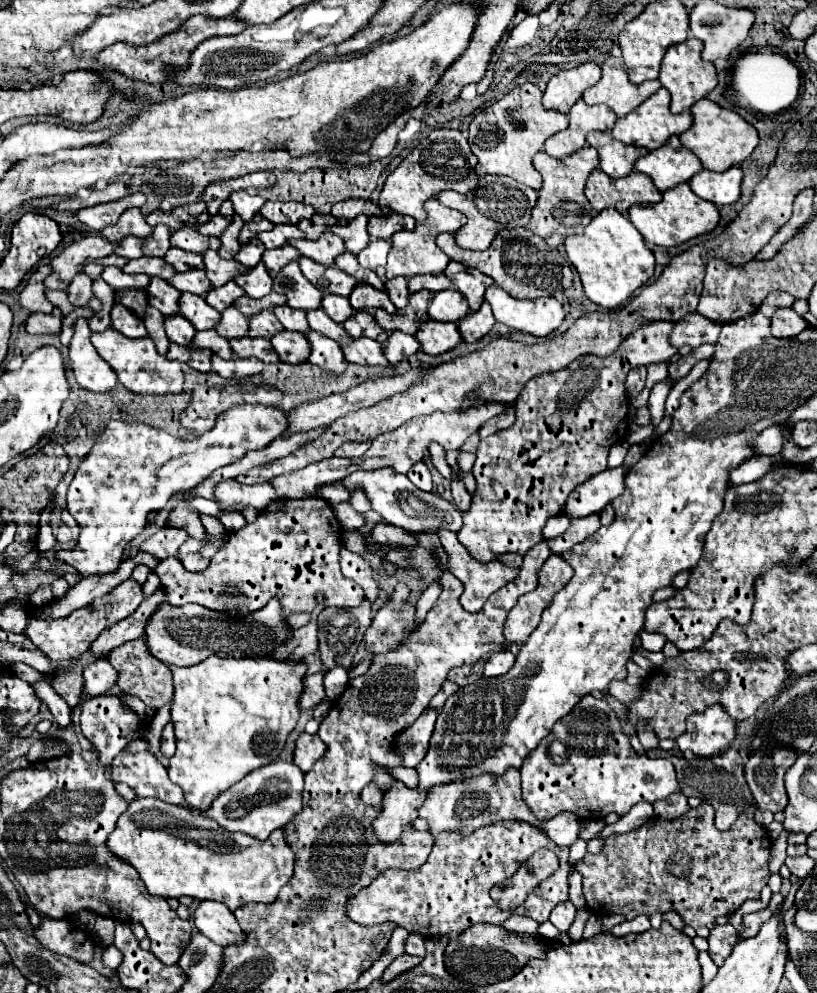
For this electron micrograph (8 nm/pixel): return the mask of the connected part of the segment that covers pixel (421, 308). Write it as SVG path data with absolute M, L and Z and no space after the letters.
M420 291L410 295L410 303L404 311L398 311L396 315L390 315L386 311L374 311L376 323L386 331L402 331L408 335L416 335L422 323L426 323L428 317L428 305L430 305L432 293Z

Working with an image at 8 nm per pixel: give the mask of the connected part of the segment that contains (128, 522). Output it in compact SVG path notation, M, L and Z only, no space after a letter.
M264 405L232 407L216 419L214 429L190 441L176 439L166 431L154 429L144 423L108 421L104 429L94 435L94 445L76 469L74 481L68 489L68 511L80 525L80 539L74 545L74 549L58 551L56 559L60 557L64 563L74 567L84 577L98 573L114 573L122 563L126 543L132 541L144 529L150 511L164 509L174 493L196 487L196 483L200 483L200 479L204 479L204 475L210 475L214 469L242 459L248 451L264 449L268 443L276 439L276 435L280 435L280 431L284 431L284 413L276 407Z

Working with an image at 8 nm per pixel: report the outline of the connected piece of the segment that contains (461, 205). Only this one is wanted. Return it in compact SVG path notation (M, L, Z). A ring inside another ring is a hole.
M486 175L480 179L478 187L474 191L468 193L456 193L456 191L442 191L436 197L442 205L456 209L460 213L464 213L468 217L468 223L464 227L460 227L460 231L456 233L456 243L462 249L472 249L472 251L484 251L490 247L490 243L494 241L494 237L512 221L518 217L530 219L530 213L536 205L538 193L522 183L516 183L516 179L512 177L492 177Z

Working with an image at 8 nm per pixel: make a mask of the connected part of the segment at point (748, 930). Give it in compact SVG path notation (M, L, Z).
M776 893L776 895L772 895L772 899L770 899L770 903L768 903L768 907L764 911L758 911L758 913L752 913L752 915L744 915L742 917L742 929L738 933L738 939L754 937L760 931L762 923L766 923L776 913L776 909L778 909L780 903L782 903L782 895Z

